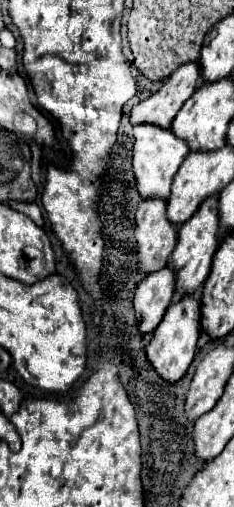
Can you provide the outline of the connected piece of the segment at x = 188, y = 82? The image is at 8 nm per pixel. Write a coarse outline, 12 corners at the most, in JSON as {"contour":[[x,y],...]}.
{"contour":[[198,61],[180,65],[130,121],[168,127],[198,87]]}

